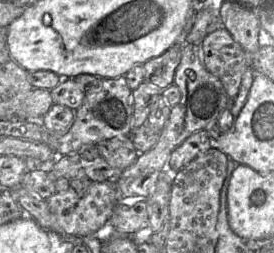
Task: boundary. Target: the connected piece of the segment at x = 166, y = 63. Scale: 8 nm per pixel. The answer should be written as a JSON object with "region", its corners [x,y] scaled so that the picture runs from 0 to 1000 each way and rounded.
{"region":[[[631,178],[577,225],[533,241],[529,320],[562,332],[584,356],[631,332],[639,285],[664,225],[664,178]]]}

